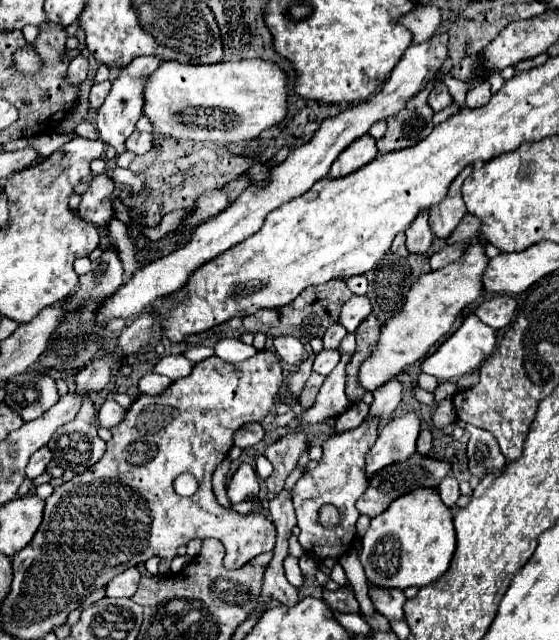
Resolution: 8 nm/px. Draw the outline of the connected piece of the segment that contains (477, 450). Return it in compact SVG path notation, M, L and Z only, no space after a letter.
M466 424L464 429L471 434L467 445L467 457L469 457L469 471L475 477L481 479L485 477L485 473L501 469L505 465L505 457L491 433L481 431L471 424Z

